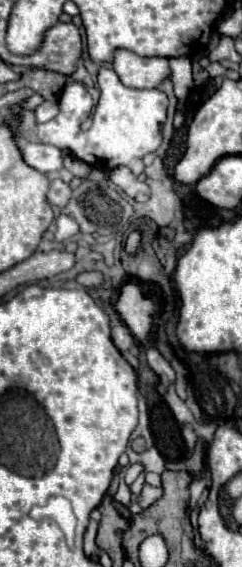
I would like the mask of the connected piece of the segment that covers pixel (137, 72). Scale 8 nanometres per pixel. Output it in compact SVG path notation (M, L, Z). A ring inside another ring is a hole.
M117 50L113 60L113 70L119 74L121 82L129 88L157 88L163 80L171 78L171 68L167 58L141 58L129 50Z

